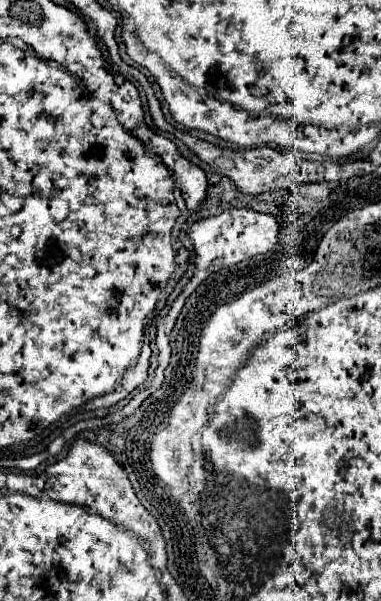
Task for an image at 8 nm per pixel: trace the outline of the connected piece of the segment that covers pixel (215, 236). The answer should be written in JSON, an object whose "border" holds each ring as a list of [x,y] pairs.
{"border":[[[247,208],[227,210],[227,212],[221,212],[221,214],[217,214],[217,216],[209,216],[209,218],[203,218],[203,220],[193,222],[193,224],[189,226],[189,230],[187,230],[187,238],[191,240],[191,244],[193,244],[193,248],[195,248],[195,252],[197,252],[197,256],[195,256],[195,272],[193,272],[189,284],[183,288],[183,292],[181,292],[181,294],[177,296],[177,300],[173,302],[171,310],[167,312],[167,316],[163,316],[163,318],[157,322],[157,338],[155,338],[155,344],[157,344],[157,348],[159,348],[159,366],[157,366],[157,370],[155,370],[153,384],[151,384],[147,390],[141,390],[139,394],[135,394],[135,396],[129,400],[129,404],[127,404],[125,408],[121,408],[119,412],[115,412],[115,414],[111,414],[111,416],[107,416],[107,418],[101,420],[99,418],[91,418],[80,421],[80,423],[74,424],[77,426],[71,426],[65,430],[63,433],[63,447],[61,434],[60,437],[51,442],[47,447],[47,456],[49,456],[47,460],[59,454],[65,444],[67,444],[71,438],[76,437],[78,433],[87,429],[97,430],[101,428],[101,426],[105,426],[105,424],[111,424],[113,420],[121,420],[121,418],[125,418],[125,416],[131,416],[131,414],[141,406],[141,402],[143,402],[147,396],[151,396],[151,392],[155,392],[155,390],[159,388],[159,384],[161,384],[161,380],[163,380],[163,370],[167,368],[169,356],[171,356],[169,332],[173,330],[175,320],[177,320],[177,314],[181,312],[181,308],[183,308],[187,296],[189,296],[203,280],[207,280],[213,272],[217,272],[217,270],[221,270],[221,268],[227,268],[227,266],[233,266],[233,264],[237,264],[237,262],[241,262],[241,260],[247,260],[247,258],[251,258],[251,256],[257,256],[257,254],[263,254],[263,252],[273,250],[273,248],[277,246],[277,242],[279,242],[277,236],[279,236],[279,224],[277,224],[277,220],[275,220],[271,214],[261,214],[261,212],[253,212],[253,210],[247,210]]]}

